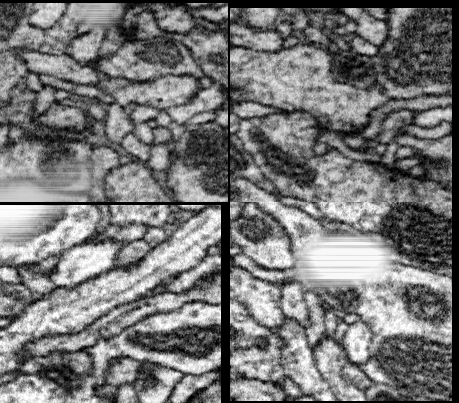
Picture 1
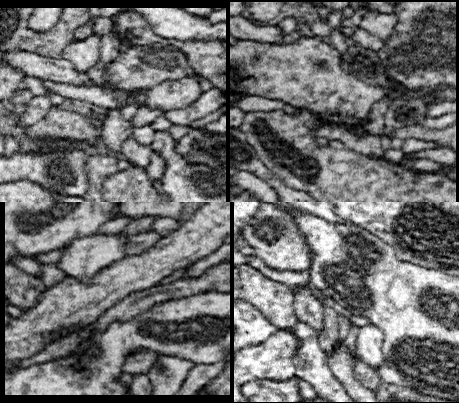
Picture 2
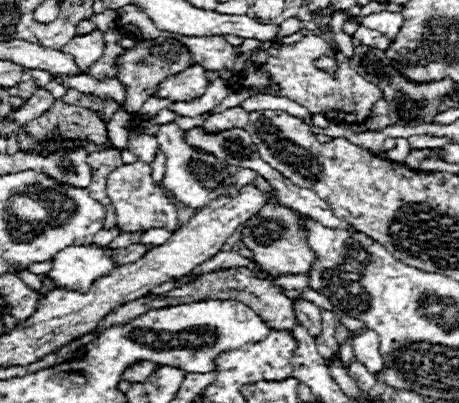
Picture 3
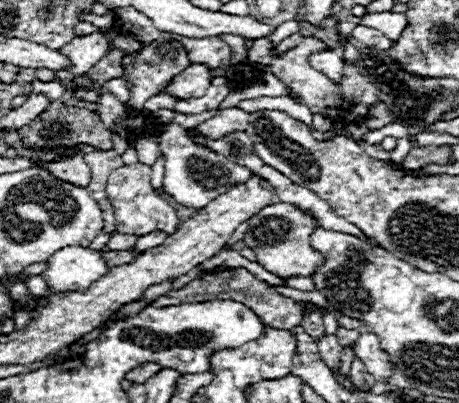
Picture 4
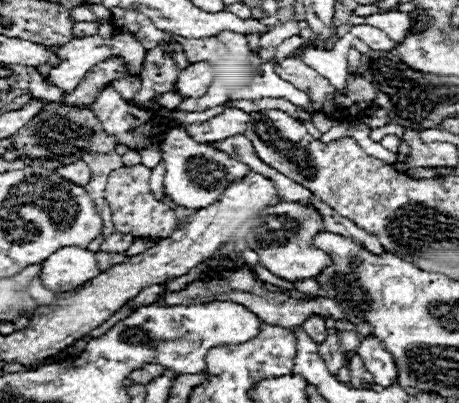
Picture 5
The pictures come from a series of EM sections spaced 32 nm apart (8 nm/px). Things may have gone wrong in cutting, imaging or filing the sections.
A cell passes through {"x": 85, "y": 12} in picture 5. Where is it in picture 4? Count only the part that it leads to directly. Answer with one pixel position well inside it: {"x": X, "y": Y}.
{"x": 105, "y": 22}

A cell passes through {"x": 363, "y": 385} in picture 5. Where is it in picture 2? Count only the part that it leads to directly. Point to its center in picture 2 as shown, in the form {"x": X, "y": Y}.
{"x": 369, "y": 377}

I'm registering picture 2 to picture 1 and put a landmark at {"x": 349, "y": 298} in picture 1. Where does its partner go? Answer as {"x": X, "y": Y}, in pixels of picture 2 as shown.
{"x": 360, "y": 298}

